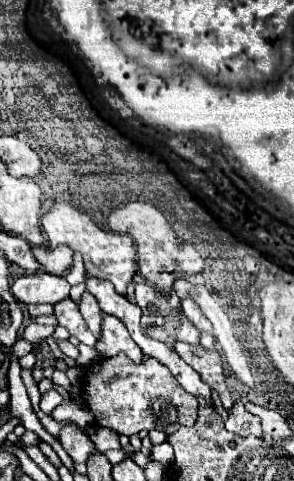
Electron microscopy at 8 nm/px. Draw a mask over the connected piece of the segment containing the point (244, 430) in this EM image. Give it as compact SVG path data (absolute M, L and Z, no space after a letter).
M212 390L212 402L214 402L214 408L220 412L220 416L224 418L224 424L228 430L240 434L240 436L262 436L262 426L260 426L260 418L250 414L246 408L244 408L244 402L242 400L236 400L232 410L226 412L220 404L220 398L218 394Z

